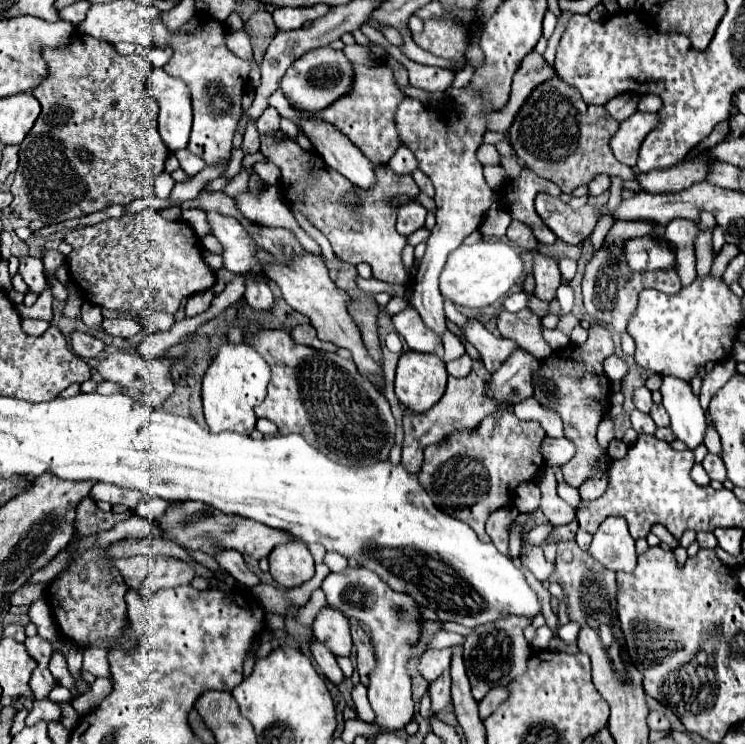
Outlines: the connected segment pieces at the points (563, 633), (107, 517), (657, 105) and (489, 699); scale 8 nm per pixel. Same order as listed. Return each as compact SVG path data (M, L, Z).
M567 622L559 628L559 632L557 632L559 636L561 636L562 640L565 640L567 644L571 644L571 642L575 642L577 640L577 634L579 634L579 626L575 624L575 622Z
M91 496L83 498L77 508L77 522L79 522L79 538L111 530L117 522L123 522L131 518L133 512L123 512L123 514L111 514L111 512L101 512Z
M653 94L643 96L637 110L641 110L641 112L657 112L657 110L661 110L661 98L653 96Z
M495 688L495 690L491 690L491 692L479 702L479 716L481 716L483 720L485 720L487 716L491 716L505 698L507 698L507 688Z

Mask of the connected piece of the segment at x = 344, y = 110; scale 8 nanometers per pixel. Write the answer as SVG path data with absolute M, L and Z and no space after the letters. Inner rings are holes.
M353 64L353 82L351 82L349 92L319 112L299 112L295 108L291 108L291 104L283 98L281 92L275 92L269 96L269 104L275 106L283 118L289 118L299 128L301 134L303 134L301 122L307 118L317 118L317 120L329 122L341 134L345 134L377 166L387 164L389 158L393 156L393 152L401 146L399 130L395 126L395 114L397 114L397 108L401 102L403 102L403 96L399 92L399 86L395 80L395 66L391 66L391 64L377 64L377 66Z

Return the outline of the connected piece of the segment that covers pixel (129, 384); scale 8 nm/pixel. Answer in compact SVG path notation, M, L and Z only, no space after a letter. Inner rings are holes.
M173 346L169 348L161 358L155 360L145 360L139 354L123 354L123 352L111 352L99 366L99 374L103 376L103 380L111 380L123 386L123 392L127 392L127 396L137 398L137 402L141 406L155 406L161 408L165 398L173 392L173 382L169 376L169 362L175 356L181 356L185 352L183 346Z

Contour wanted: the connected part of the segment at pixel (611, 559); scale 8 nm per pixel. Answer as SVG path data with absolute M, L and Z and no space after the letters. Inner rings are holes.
M607 518L593 534L589 554L607 570L631 572L637 564L637 554L625 518Z

